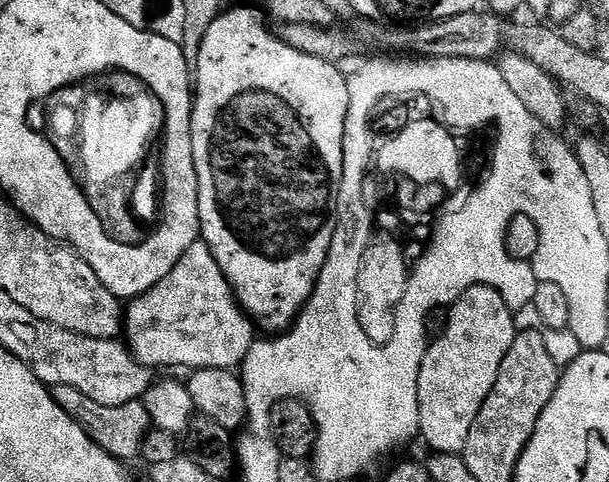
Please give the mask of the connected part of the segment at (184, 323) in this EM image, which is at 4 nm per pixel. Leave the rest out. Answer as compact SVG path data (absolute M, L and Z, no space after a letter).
M199 240L180 256L176 268L160 280L148 292L139 298L133 299L124 310L124 338L130 348L134 359L145 366L190 366L191 371L204 368L220 368L221 370L234 370L241 367L248 356L248 348L256 341L256 326L238 305L234 291L230 289L228 280L216 264L216 256L206 247L205 242Z

